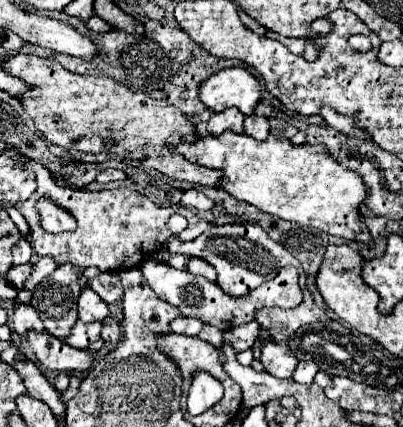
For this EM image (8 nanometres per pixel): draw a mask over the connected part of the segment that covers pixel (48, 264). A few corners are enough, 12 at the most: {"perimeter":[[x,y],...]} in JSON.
{"perimeter":[[49,256],[33,264],[31,276],[23,288],[35,290],[35,286],[51,274],[57,264]]}

